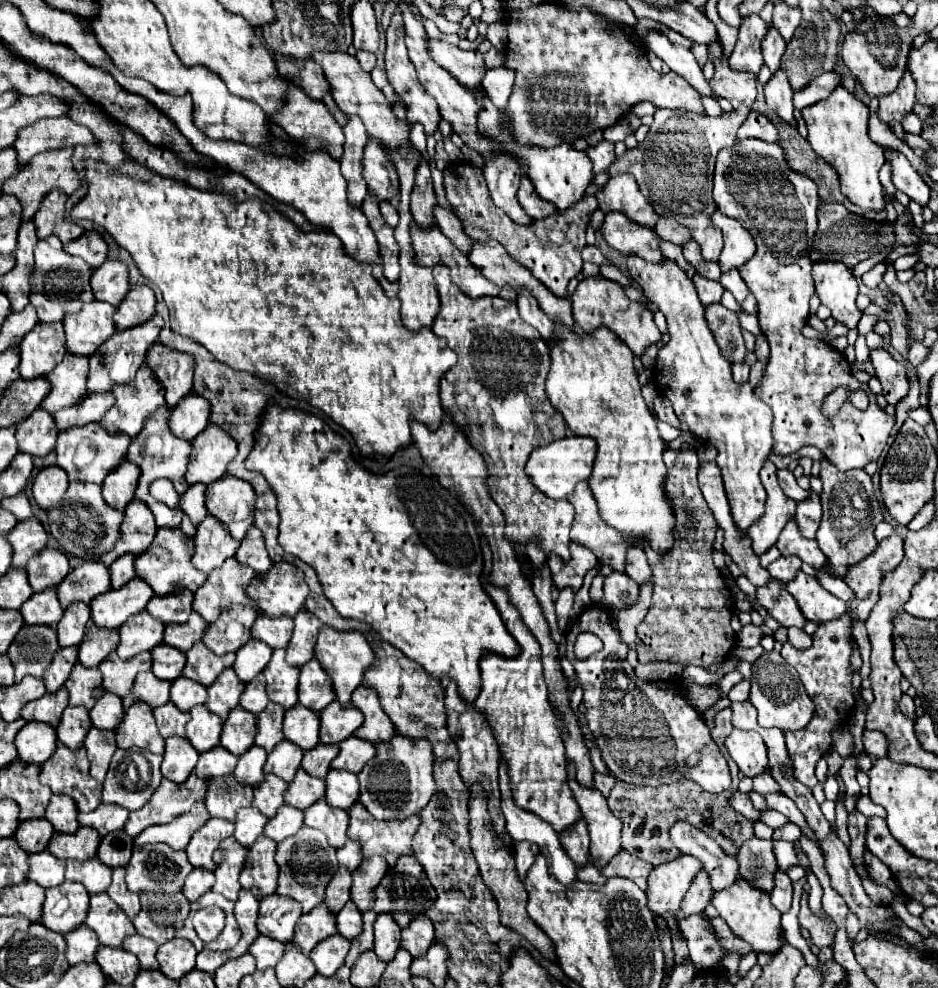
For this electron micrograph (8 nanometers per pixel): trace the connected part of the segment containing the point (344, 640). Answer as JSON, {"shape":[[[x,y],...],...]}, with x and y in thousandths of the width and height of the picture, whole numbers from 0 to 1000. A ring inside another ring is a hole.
{"shape":[[[345,634],[341,638],[339,652],[337,652],[335,660],[337,660],[337,668],[345,674],[345,680],[354,686],[354,696],[356,696],[358,709],[362,711],[362,715],[373,715],[375,700],[386,692],[392,676],[397,676],[401,672],[401,664],[397,660],[397,656],[392,654],[388,642],[384,642],[384,640],[358,640],[358,638]]]}

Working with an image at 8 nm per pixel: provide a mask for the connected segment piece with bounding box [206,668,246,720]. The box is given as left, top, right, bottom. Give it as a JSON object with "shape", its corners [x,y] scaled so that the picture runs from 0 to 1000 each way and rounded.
{"shape":[[[247,676],[239,678],[235,682],[235,686],[230,686],[230,690],[226,694],[222,694],[220,717],[241,729],[245,719],[249,719],[254,715],[254,709],[260,700],[260,694],[262,692],[252,686],[252,680]]]}

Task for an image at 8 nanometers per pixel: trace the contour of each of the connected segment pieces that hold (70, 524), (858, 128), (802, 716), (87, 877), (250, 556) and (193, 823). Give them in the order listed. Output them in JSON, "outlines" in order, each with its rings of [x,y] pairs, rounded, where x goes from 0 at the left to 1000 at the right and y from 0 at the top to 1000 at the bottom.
{"outlines":[[[[77,488],[66,504],[66,510],[51,516],[51,528],[53,528],[53,538],[62,547],[64,555],[81,563],[90,569],[107,569],[109,561],[122,555],[122,551],[128,545],[128,530],[130,530],[130,518],[119,516],[109,500],[107,492],[94,492],[87,488]]],[[[891,87],[881,101],[874,101],[855,111],[855,119],[861,128],[861,144],[868,154],[885,164],[896,176],[898,194],[917,211],[938,213],[942,211],[940,186],[936,182],[936,172],[942,166],[940,148],[928,142],[925,138],[925,107],[915,101],[900,87]]],[[[827,658],[812,660],[812,664],[802,672],[800,711],[808,719],[810,735],[827,735],[836,741],[857,737],[868,725],[868,711],[861,706],[855,690],[851,688],[851,680]]],[[[104,868],[90,870],[90,872],[72,870],[70,874],[72,874],[70,891],[81,891],[81,893],[90,895],[96,905],[107,905],[107,903],[115,901],[117,889],[119,889],[119,879],[111,877]]],[[[269,532],[262,540],[262,545],[256,549],[256,555],[249,563],[256,571],[269,573],[275,581],[281,581],[281,577],[290,575],[290,567],[281,555],[281,545],[273,532]]],[[[215,812],[213,816],[209,816],[209,820],[205,820],[205,824],[196,824],[196,828],[188,828],[188,832],[162,836],[162,838],[149,842],[143,848],[143,856],[175,852],[186,860],[196,860],[198,854],[203,852],[205,844],[211,838],[215,838],[222,830],[224,830],[224,824],[222,824],[222,820],[220,820],[220,816]]]]}

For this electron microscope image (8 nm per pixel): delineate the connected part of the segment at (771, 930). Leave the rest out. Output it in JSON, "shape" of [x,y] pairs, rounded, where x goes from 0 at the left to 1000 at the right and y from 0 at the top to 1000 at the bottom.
{"shape":[[[787,887],[783,895],[772,901],[763,901],[759,907],[759,915],[765,921],[768,929],[778,937],[783,947],[791,949],[802,957],[804,964],[827,964],[832,960],[832,923],[821,913],[821,905],[802,897],[797,891]]]}

